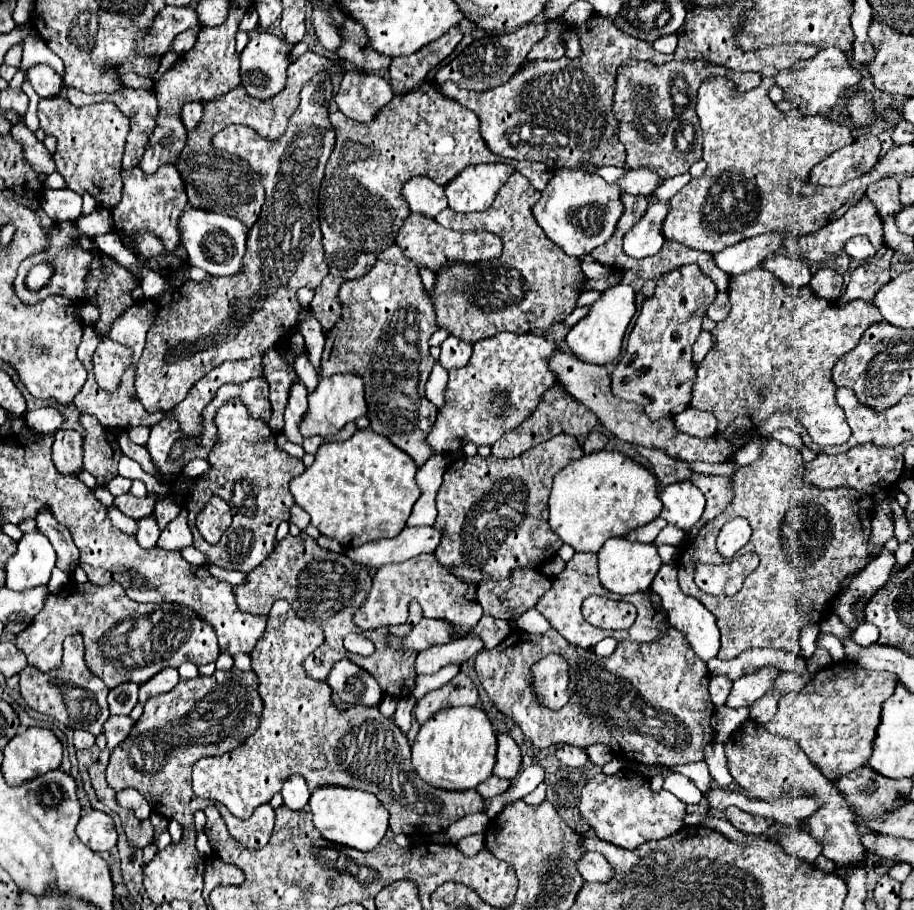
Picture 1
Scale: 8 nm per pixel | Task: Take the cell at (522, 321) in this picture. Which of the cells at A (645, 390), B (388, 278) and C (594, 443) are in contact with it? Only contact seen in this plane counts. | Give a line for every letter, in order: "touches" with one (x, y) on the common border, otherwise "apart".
A: apart
B: touches (434, 310)
C: apart

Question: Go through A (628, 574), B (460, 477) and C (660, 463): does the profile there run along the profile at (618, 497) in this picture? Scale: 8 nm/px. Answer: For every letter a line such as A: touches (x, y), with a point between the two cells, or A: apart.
A: touches (606, 542)
B: touches (547, 520)
C: touches (655, 477)

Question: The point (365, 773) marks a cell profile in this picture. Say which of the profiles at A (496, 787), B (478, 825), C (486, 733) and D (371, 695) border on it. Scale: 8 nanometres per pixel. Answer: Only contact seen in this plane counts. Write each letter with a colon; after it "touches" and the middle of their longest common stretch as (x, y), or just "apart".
A: touches (480, 795)
B: touches (463, 817)
C: touches (431, 784)
D: touches (340, 708)

